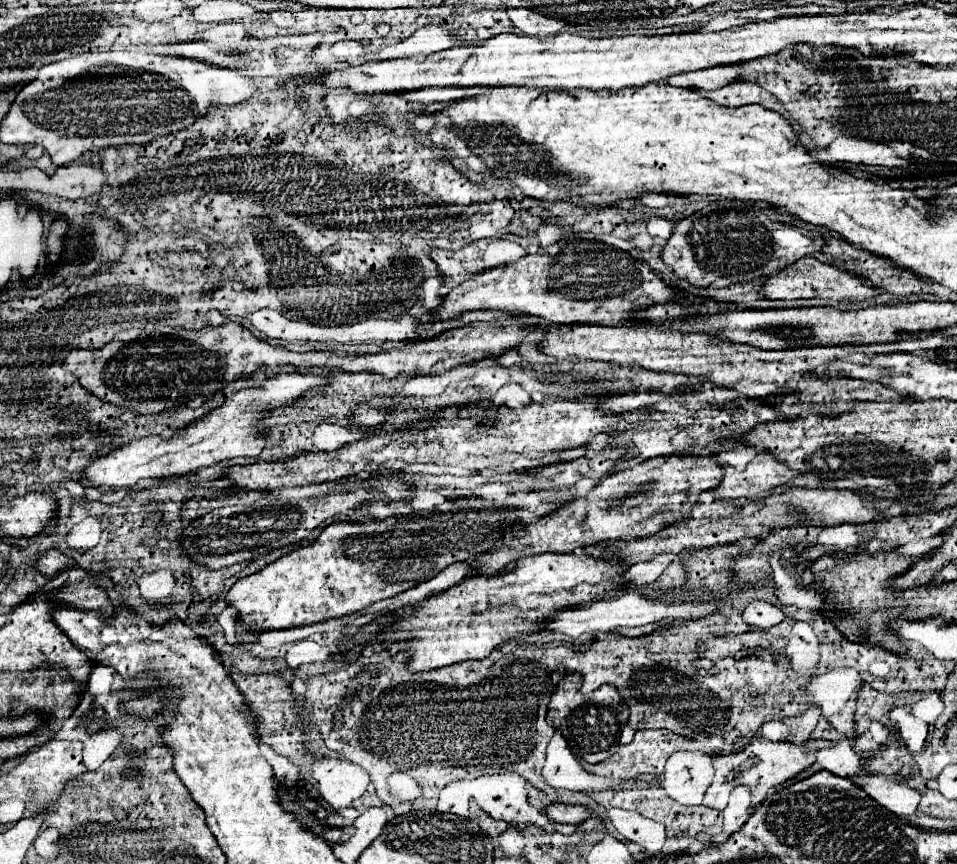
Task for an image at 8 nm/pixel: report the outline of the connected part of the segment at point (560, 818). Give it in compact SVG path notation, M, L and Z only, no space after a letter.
M551 805L547 807L547 817L553 819L555 823L565 823L565 825L581 825L585 819L589 819L589 809L587 807L577 807L577 805Z

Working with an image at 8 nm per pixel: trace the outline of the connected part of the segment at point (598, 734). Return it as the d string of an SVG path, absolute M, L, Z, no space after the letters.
M567 673L563 677L555 693L551 695L547 721L555 729L561 729L575 757L587 763L599 763L607 759L611 755L611 749L619 743L621 729L625 727L629 717L629 707L625 705L625 701L621 701L621 695L613 685L601 685L599 689L591 691L591 695L583 695L581 683L583 683L583 677L577 673Z

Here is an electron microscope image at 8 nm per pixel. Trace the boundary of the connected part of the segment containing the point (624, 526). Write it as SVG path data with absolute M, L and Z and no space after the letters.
M665 455L653 457L637 463L635 467L607 475L599 481L601 493L591 491L585 499L575 499L559 507L553 515L525 525L527 535L515 539L511 547L501 547L493 553L483 553L475 559L481 573L497 573L509 563L539 555L539 553L573 553L587 545L599 541L633 541L637 537L649 537L663 529L685 519L691 511L691 505L699 501L699 493L719 487L723 479L723 469L713 457L699 455Z

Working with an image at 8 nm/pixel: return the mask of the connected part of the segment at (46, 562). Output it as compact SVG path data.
M51 549L45 557L41 557L41 559L37 561L37 569L39 569L47 579L53 579L53 577L59 575L61 571L65 571L71 563L73 563L73 561L71 561L67 555L63 555L63 553L57 551L57 549Z

